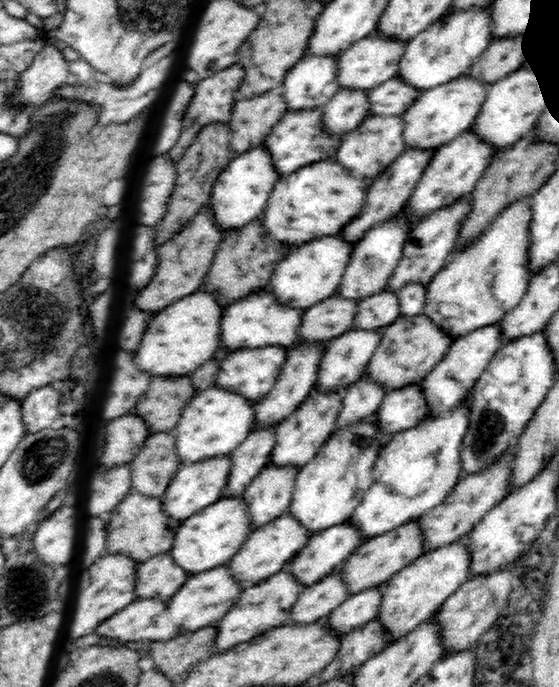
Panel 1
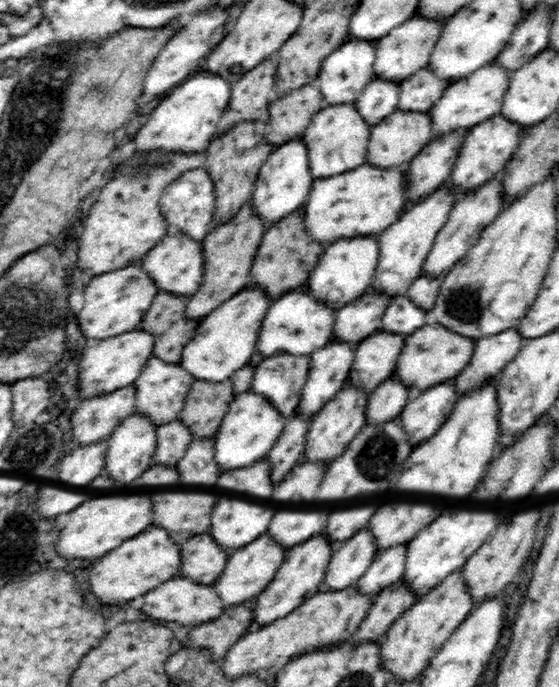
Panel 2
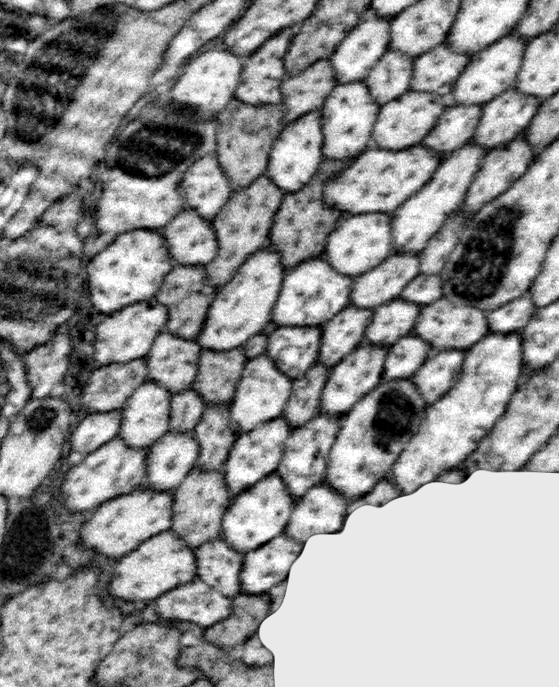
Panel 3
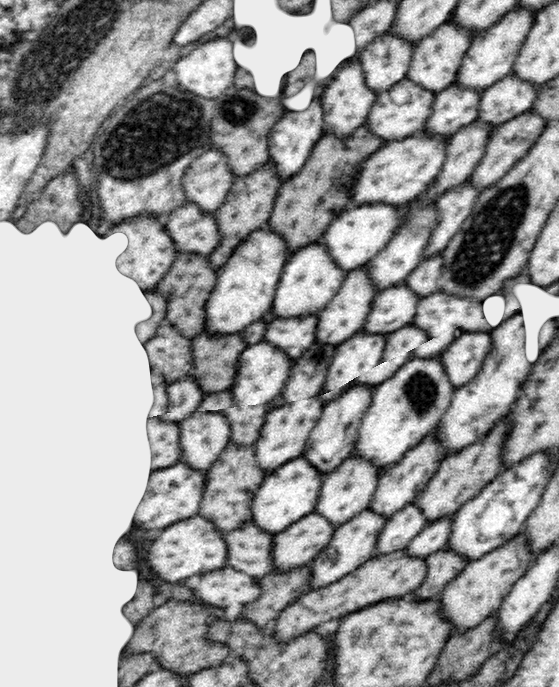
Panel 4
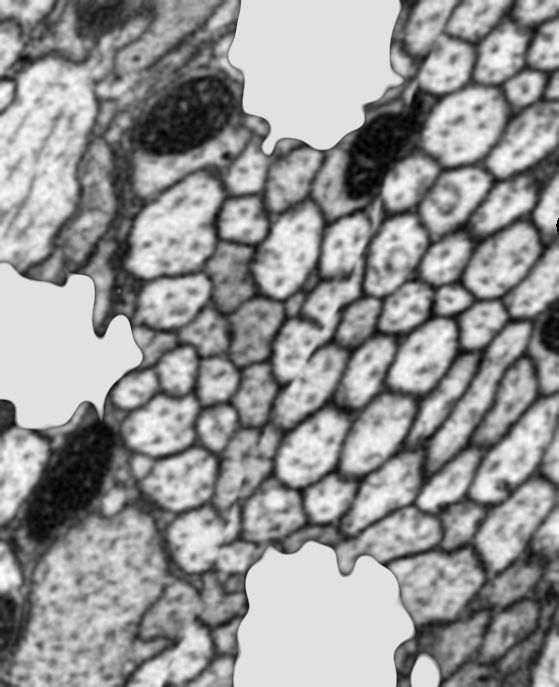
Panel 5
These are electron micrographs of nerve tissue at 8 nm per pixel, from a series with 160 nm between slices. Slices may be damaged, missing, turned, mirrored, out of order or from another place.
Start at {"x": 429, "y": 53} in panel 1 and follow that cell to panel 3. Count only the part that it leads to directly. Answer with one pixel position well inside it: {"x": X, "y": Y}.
{"x": 491, "y": 8}

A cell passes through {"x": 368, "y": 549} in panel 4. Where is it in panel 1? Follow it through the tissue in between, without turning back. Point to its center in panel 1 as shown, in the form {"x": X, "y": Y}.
{"x": 264, "y": 606}

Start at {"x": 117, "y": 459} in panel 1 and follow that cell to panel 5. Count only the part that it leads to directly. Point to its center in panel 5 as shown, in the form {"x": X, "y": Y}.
{"x": 218, "y": 379}

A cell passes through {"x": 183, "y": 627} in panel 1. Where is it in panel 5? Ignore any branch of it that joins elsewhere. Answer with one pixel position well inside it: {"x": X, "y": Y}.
{"x": 326, "y": 502}

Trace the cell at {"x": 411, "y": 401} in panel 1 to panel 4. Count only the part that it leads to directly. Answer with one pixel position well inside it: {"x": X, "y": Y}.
{"x": 462, "y": 359}

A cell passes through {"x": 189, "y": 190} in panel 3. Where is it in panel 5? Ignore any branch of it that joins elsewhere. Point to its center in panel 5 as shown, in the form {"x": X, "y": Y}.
{"x": 246, "y": 176}

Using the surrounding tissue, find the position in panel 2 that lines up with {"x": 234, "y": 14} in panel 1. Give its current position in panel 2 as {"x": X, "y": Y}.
{"x": 258, "y": 25}

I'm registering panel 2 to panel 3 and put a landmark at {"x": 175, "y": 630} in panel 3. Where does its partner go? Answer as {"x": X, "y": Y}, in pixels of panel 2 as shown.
{"x": 175, "y": 616}

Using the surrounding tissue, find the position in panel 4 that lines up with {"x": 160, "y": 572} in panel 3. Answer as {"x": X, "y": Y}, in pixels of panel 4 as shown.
{"x": 175, "y": 567}

